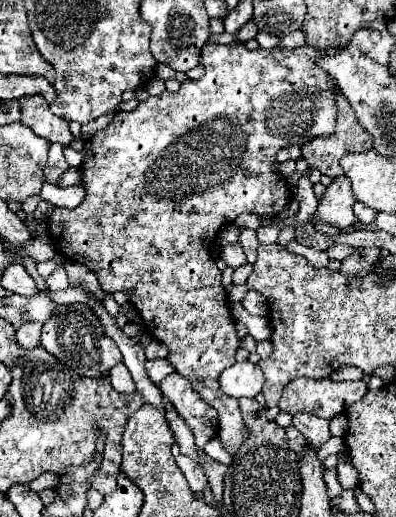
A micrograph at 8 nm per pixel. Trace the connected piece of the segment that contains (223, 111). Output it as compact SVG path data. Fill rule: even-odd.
M207 41L203 45L201 51L201 63L205 67L205 75L199 81L185 81L181 83L179 93L169 93L165 91L165 95L159 97L149 97L147 101L139 103L137 109L129 111L129 113L115 113L115 117L111 119L111 123L103 129L97 131L93 141L93 149L87 153L83 165L79 167L81 171L81 185L87 191L85 201L77 207L77 209L65 209L65 207L57 207L55 213L49 217L47 225L49 225L49 235L53 239L53 245L57 249L57 253L61 257L65 257L67 261L75 261L85 265L89 271L93 271L99 279L99 285L103 291L115 293L115 291L123 291L127 293L131 305L135 307L135 311L139 313L139 317L143 319L143 323L151 325L151 337L165 343L169 347L169 361L173 363L175 371L183 377L187 377L193 385L193 391L197 391L201 395L201 399L205 403L209 403L211 407L217 409L219 413L219 439L225 445L225 449L233 455L233 451L237 451L237 445L241 445L241 439L245 439L245 429L241 427L241 411L237 405L237 399L225 395L219 391L219 375L223 369L231 367L235 363L235 353L239 349L239 337L235 331L235 321L231 319L229 313L229 301L227 301L227 293L221 285L221 271L215 263L215 259L209 255L209 245L213 243L217 231L221 229L221 225L235 221L235 217L239 213L255 213L255 215L263 215L263 217L275 217L279 215L279 211L287 205L289 201L289 189L287 183L283 181L281 175L277 175L273 171L273 159L277 155L279 149L293 145L293 141L311 141L319 135L331 135L335 131L335 119L337 119L337 85L331 79L331 75L321 69L317 65L317 61L323 55L333 55L339 49L327 49L327 51L319 51L313 47L297 47L297 49L283 49L283 47L275 47L275 49L255 49L249 51L245 45L235 43L235 45L219 45L215 41Z

